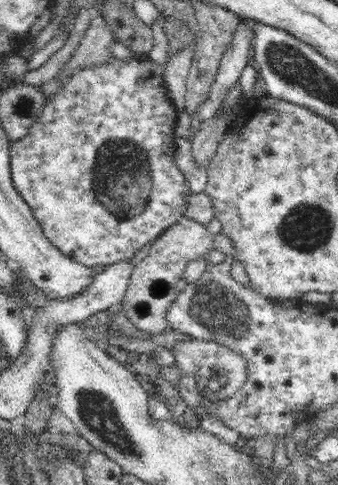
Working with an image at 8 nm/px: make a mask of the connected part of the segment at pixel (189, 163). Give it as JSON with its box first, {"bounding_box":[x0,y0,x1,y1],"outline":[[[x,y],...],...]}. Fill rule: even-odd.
{"bounding_box":[172,139,208,195],"outline":[[[174,139],[172,157],[174,157],[180,173],[184,175],[190,193],[194,195],[194,193],[206,191],[208,171],[204,167],[198,167],[196,165],[196,159],[192,157],[192,143],[186,141],[186,139]]]}

